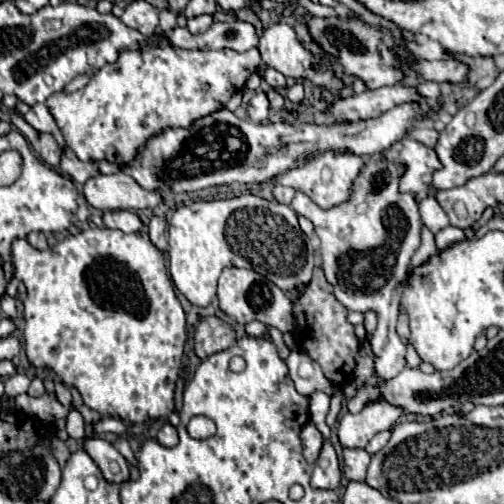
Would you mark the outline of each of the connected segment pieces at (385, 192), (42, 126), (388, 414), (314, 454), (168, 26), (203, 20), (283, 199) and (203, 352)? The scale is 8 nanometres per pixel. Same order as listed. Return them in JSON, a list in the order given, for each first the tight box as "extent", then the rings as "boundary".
[{"extent":[290,156,422,380],"boundary":[[[376,156],[376,160],[366,160],[364,170],[354,182],[354,194],[346,204],[322,210],[302,192],[296,192],[290,204],[296,214],[306,216],[314,224],[322,246],[322,268],[334,286],[336,298],[348,310],[376,312],[378,328],[374,330],[372,352],[376,356],[374,370],[380,380],[394,378],[406,368],[406,346],[396,334],[396,320],[404,280],[408,278],[408,264],[420,246],[422,230],[414,196],[398,192],[400,174],[402,170],[398,166]]]},{"extent":[24,104,64,148],"boundary":[[[36,104],[36,106],[32,106],[30,112],[28,112],[24,118],[26,118],[26,122],[28,122],[32,128],[36,128],[38,132],[50,132],[50,134],[56,138],[56,142],[64,148],[64,136],[62,136],[60,128],[58,128],[58,124],[56,124],[56,120],[54,120],[54,116],[52,116],[52,112],[48,110],[46,104]]]},{"extent":[338,402,404,448],"boundary":[[[374,402],[358,414],[342,416],[338,424],[338,438],[344,448],[364,448],[372,436],[390,430],[404,412],[386,402]]]},{"extent":[300,422,322,464],"boundary":[[[308,422],[300,432],[300,440],[302,440],[302,450],[304,450],[306,462],[314,464],[318,460],[320,448],[322,448],[322,434],[318,432],[318,428],[312,422]]]},{"extent":[160,8,176,32],"boundary":[[[168,8],[160,10],[160,28],[166,32],[166,30],[172,30],[176,26],[176,14]]]},{"extent":[188,14,212,34],"boundary":[[[208,14],[196,16],[196,18],[188,20],[188,30],[192,34],[202,34],[202,32],[206,32],[210,28],[210,24],[212,24],[212,16],[208,16]]]},{"extent":[272,186,296,204],"boundary":[[[274,186],[274,188],[272,188],[272,194],[274,194],[274,198],[276,198],[280,204],[290,204],[294,192],[296,192],[294,188],[286,188],[286,186]]]},{"extent":[194,316,236,358],"boundary":[[[210,316],[210,318],[202,318],[196,328],[194,350],[200,358],[208,358],[216,352],[230,348],[234,342],[236,342],[234,328],[226,322],[222,322],[220,318]]]}]

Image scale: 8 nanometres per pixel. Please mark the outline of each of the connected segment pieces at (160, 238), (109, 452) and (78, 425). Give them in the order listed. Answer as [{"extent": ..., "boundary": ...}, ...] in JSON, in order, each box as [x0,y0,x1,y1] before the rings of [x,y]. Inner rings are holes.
[{"extent":[150,216,168,252],"boundary":[[[152,216],[152,220],[150,220],[150,240],[162,252],[166,252],[166,248],[168,248],[164,232],[166,232],[166,218],[164,216]]]},{"extent":[86,438,130,484],"boundary":[[[86,438],[86,452],[92,456],[92,460],[98,464],[98,468],[102,470],[104,478],[108,482],[114,484],[122,484],[126,480],[130,480],[130,470],[128,470],[128,462],[126,458],[106,440],[96,440],[96,438]],[[110,462],[116,462],[122,470],[118,474],[112,474],[110,470]]]},{"extent":[66,404,84,438],"boundary":[[[74,404],[68,406],[68,416],[66,416],[66,432],[72,436],[72,438],[82,438],[84,436],[84,418],[82,414],[78,412],[78,408]]]}]

